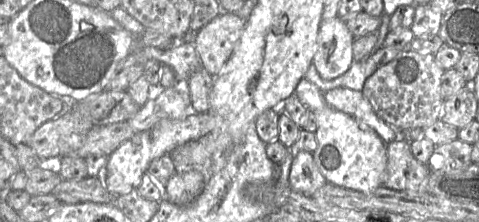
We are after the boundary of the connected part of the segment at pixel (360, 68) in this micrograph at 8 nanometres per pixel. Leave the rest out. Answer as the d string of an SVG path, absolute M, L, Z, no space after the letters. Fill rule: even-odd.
M371 56L360 61L353 61L351 67L341 76L332 79L323 79L316 69L316 66L312 64L309 66L305 78L315 84L319 89L325 93L331 89L338 87L345 87L357 91L362 91L365 81L379 68Z

